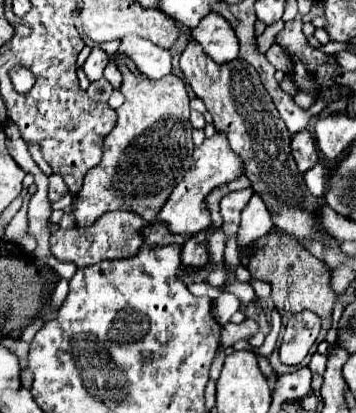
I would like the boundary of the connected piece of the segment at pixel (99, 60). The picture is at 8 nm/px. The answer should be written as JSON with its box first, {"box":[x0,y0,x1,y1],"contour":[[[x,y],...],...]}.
{"box":[83,46,109,82],"contour":[[[97,46],[91,50],[89,58],[83,64],[83,72],[89,82],[97,82],[103,78],[103,70],[107,66],[107,60],[109,60],[109,56],[103,50],[99,50]]]}

